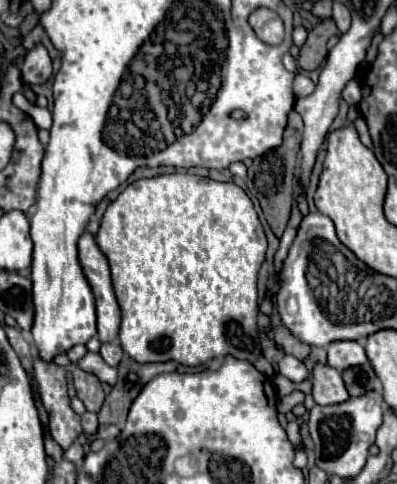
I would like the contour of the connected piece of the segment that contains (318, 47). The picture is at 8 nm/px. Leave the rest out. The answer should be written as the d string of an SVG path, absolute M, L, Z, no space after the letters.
M323 20L319 26L315 26L309 32L307 42L301 46L299 52L299 68L303 70L315 70L321 60L327 56L327 40L337 34L337 26L333 24L333 20Z

